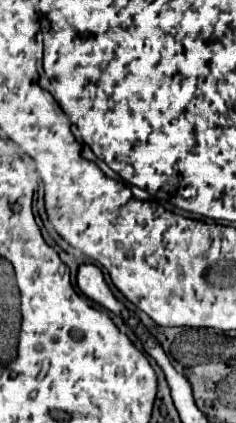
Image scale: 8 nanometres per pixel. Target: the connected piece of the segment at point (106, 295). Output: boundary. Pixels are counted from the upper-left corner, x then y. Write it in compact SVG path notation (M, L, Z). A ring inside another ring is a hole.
M82 264L78 268L78 280L76 282L78 282L80 292L84 296L88 296L94 304L98 304L98 306L102 306L102 308L106 308L106 310L110 310L114 314L120 314L122 304L114 298L112 290L108 288L108 284L106 284L106 280L104 280L98 266Z

